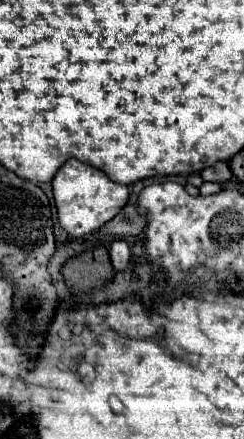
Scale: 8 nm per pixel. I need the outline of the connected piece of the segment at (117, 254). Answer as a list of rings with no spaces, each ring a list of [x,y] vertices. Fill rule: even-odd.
[[[115,239],[111,243],[111,249],[109,249],[109,255],[111,255],[111,263],[117,271],[123,271],[127,265],[129,265],[129,257],[131,257],[131,251],[129,251],[129,245],[121,239]]]

